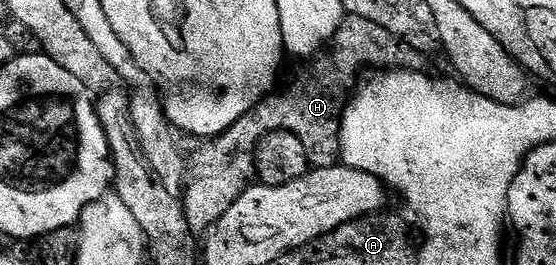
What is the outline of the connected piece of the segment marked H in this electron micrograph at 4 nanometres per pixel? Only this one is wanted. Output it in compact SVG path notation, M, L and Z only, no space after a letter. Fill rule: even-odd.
M347 16L333 39L335 49L327 61L316 62L307 73L300 74L287 85L279 84L225 133L203 144L206 146L199 151L198 158L189 162L186 188L180 198L186 221L195 234L205 234L255 180L254 152L266 133L281 129L297 133L315 169L327 169L339 164L342 155L342 114L355 88L354 80L358 72L362 65L386 65L394 57L393 51L386 49L381 36L383 34L378 26L368 19Z

